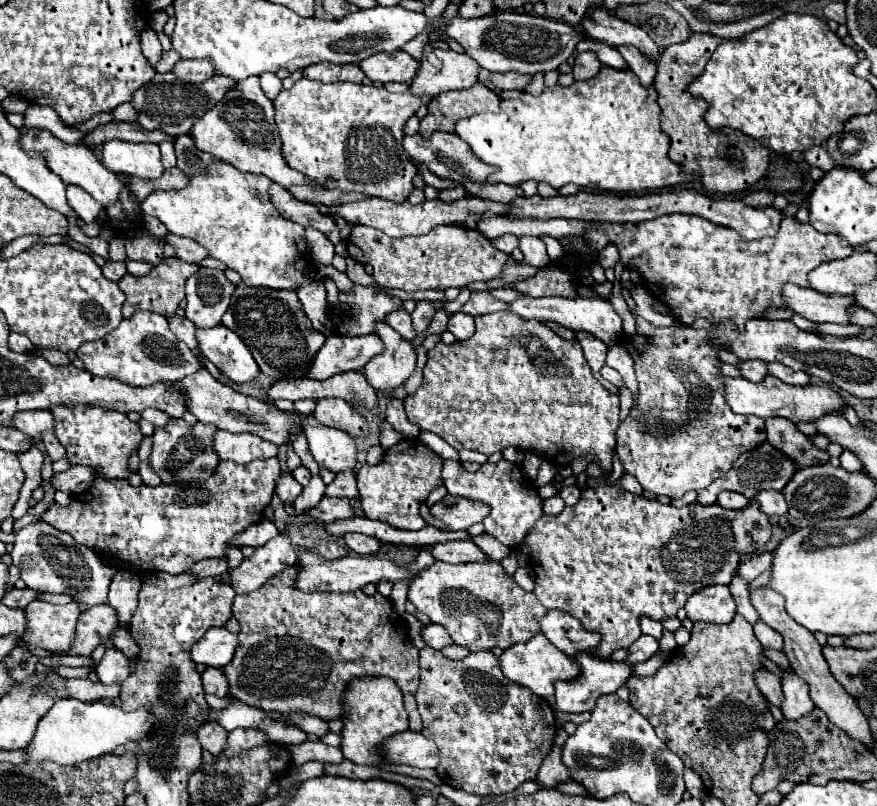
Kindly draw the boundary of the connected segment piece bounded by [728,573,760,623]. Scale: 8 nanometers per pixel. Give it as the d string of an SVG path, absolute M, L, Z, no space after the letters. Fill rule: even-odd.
M734 573L734 577L732 577L732 581L730 581L728 589L730 589L732 599L736 601L738 613L740 613L748 623L756 623L760 617L758 617L758 613L754 611L754 607L752 607L752 603L750 603L748 581L746 581L746 579L742 579L738 573Z

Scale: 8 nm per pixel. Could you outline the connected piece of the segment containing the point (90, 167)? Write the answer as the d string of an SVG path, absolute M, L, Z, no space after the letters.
M20 127L20 141L18 145L24 151L36 153L46 161L46 167L50 167L50 171L54 171L66 185L78 185L82 187L86 193L90 193L96 201L100 201L102 205L112 203L118 199L120 191L124 189L122 181L110 171L106 169L100 161L96 161L94 153L90 147L84 145L68 145L64 141L60 141L58 137L54 137L48 129L28 129L28 127Z

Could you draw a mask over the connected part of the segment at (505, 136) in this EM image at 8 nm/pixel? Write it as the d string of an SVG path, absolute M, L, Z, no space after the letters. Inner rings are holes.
M602 67L600 69L600 73L598 73L598 77L594 77L594 79L588 79L588 81L576 81L576 83L572 83L570 87L560 87L560 85L554 85L554 87L546 87L544 89L544 93L540 95L540 97L534 97L534 95L530 95L530 93L522 93L518 99L504 99L502 103L500 103L500 113L496 115L496 113L478 113L478 115L472 115L470 119L462 119L462 121L458 121L456 123L456 133L458 133L458 137L460 139L464 139L468 145L470 145L470 149L474 151L474 155L476 157L480 157L484 163L488 163L488 165L494 165L494 167L498 167L498 171L494 173L494 175L490 175L490 183L508 183L508 185L520 185L522 181L528 181L528 179L534 179L534 181L546 181L546 183L550 183L552 187L556 187L556 189L560 189L562 185L566 185L566 183L576 183L578 187L588 187L588 185L594 185L594 187L598 187L598 189L604 189L604 191L616 191L616 193L626 193L626 191L640 191L640 189L664 189L664 187L676 187L676 185L680 185L680 183L688 183L690 179L694 179L694 177L690 177L690 175L686 175L684 171L682 171L682 167L680 165L676 165L674 161L660 161L660 159L668 159L668 149L670 149L670 137L666 135L666 133L662 133L662 129L660 129L660 107L658 107L658 103L656 103L656 99L658 99L658 93L656 93L656 89L654 89L654 85L650 85L650 87L644 87L640 81L638 81L638 77L630 71L630 69L612 69L612 67Z

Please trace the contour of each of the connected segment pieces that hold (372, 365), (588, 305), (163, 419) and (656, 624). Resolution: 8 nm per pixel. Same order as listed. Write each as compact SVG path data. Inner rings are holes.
M378 323L376 333L384 343L384 351L366 363L364 375L374 389L392 391L412 375L416 351L410 341L406 341L398 331L390 329L386 323Z
M522 297L514 303L510 303L510 311L522 315L524 319L538 319L538 321L554 321L558 325L570 327L570 329L584 329L588 333L592 333L594 337L598 337L600 341L604 341L608 347L616 345L622 337L622 319L614 313L612 305L604 299L584 299L584 297L576 297L576 299L564 299L564 297Z
M146 409L146 411L142 411L142 419L154 423L156 427L162 427L162 425L166 425L170 421L170 417L166 417L164 411L158 411L158 409Z
M640 619L642 623L642 633L644 635L652 635L656 639L662 637L662 623L660 621L654 621L654 619Z

